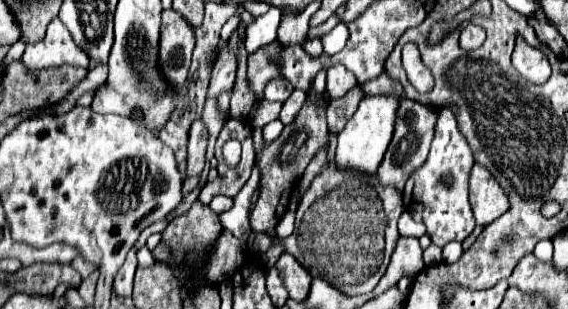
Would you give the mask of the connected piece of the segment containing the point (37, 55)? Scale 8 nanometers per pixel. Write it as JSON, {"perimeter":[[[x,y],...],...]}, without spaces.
{"perimeter":[[[53,19],[49,23],[43,41],[35,45],[27,45],[21,61],[25,63],[27,69],[43,69],[43,67],[59,67],[59,65],[75,65],[75,67],[89,65],[87,53],[73,43],[67,27],[59,19]]]}

